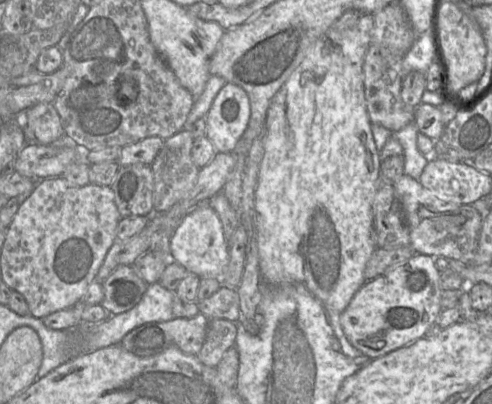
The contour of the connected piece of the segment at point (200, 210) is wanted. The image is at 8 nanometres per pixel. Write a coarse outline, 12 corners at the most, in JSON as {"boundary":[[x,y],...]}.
{"boundary":[[209,203],[182,218],[171,260],[219,279],[229,262],[221,220]]}

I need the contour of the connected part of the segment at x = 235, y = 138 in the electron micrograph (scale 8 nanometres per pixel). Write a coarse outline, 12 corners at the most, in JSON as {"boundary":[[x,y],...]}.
{"boundary":[[226,82],[206,115],[216,152],[232,152],[248,126],[250,101]]}

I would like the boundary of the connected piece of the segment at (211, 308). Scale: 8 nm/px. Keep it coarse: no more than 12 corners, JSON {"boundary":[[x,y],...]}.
{"boundary":[[221,286],[198,301],[208,319],[241,318],[236,290]]}

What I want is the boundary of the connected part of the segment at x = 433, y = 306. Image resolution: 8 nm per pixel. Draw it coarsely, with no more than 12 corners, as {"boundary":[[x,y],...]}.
{"boundary":[[432,256],[366,281],[340,313],[371,359],[424,336],[441,311]]}

